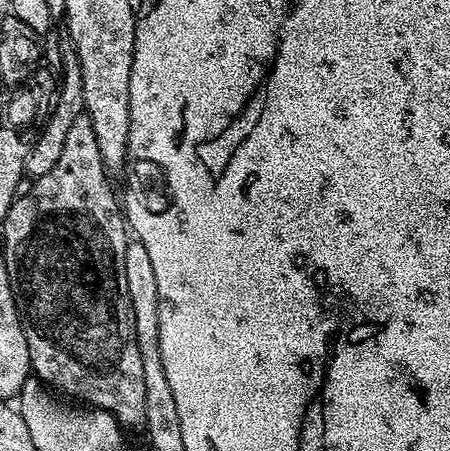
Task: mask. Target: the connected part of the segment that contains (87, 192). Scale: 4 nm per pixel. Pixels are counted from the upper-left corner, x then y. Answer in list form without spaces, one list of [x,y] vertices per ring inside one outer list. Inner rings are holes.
[[[85,114],[74,118],[74,126],[70,126],[70,134],[66,134],[66,147],[62,150],[62,158],[58,158],[58,166],[50,170],[50,174],[35,177],[32,189],[21,191],[13,200],[6,218],[2,222],[4,228],[4,252],[2,259],[6,262],[6,270],[10,274],[12,292],[16,295],[16,308],[20,312],[20,325],[28,339],[30,362],[35,379],[44,383],[49,389],[71,398],[84,406],[106,410],[125,429],[144,428],[146,422],[146,374],[142,374],[142,354],[138,350],[138,338],[134,330],[134,310],[130,306],[130,294],[126,290],[126,246],[130,239],[126,227],[126,217],[121,211],[122,204],[112,193],[110,173],[102,162],[102,150],[98,150],[98,138],[94,136],[94,126]]]

